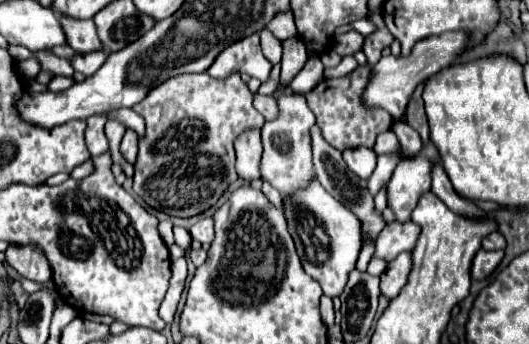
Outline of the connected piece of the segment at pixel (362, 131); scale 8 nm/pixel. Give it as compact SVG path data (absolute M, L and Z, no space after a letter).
M375 30L365 38L365 56L367 56L365 66L357 66L349 76L323 80L307 94L307 104L317 118L321 136L325 136L327 144L337 148L339 152L343 152L345 148L359 148L359 146L373 148L375 138L381 132L387 132L393 124L393 118L383 108L365 108L365 104L361 104L361 92L365 92L365 84L369 84L369 74L377 64L377 60L381 58L381 50L391 42L393 36L389 30Z

